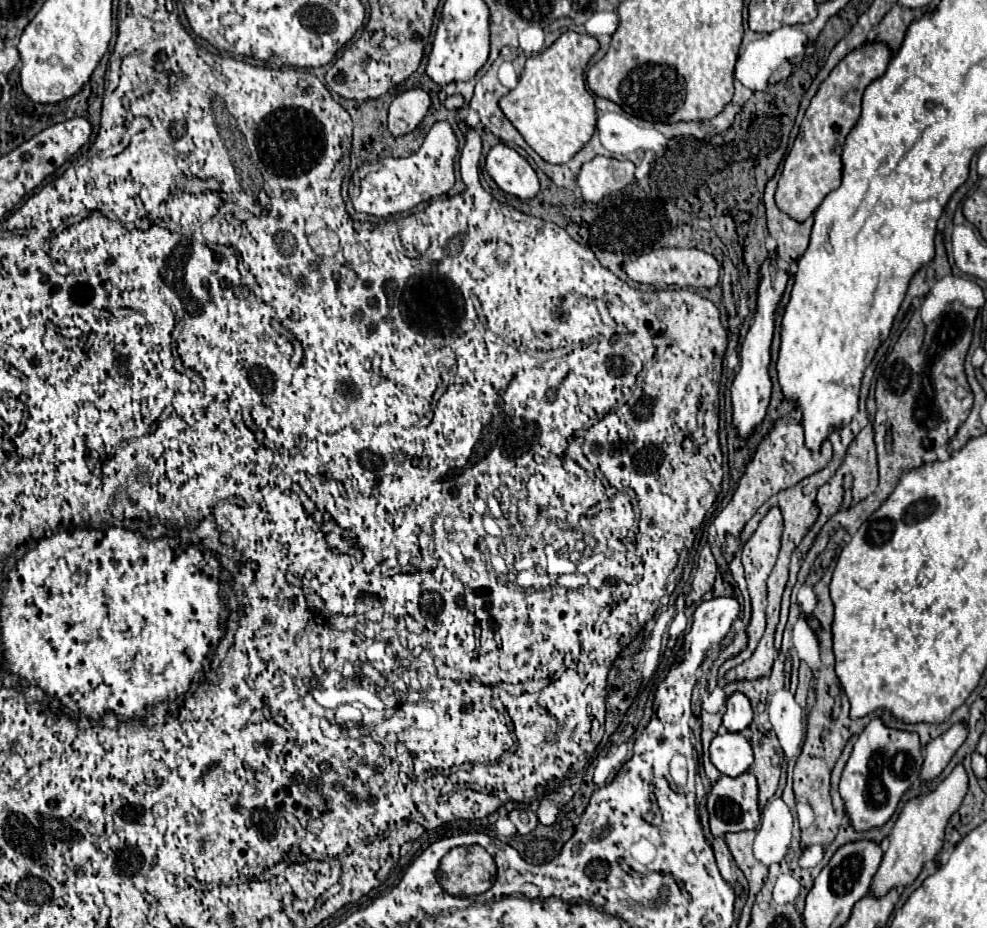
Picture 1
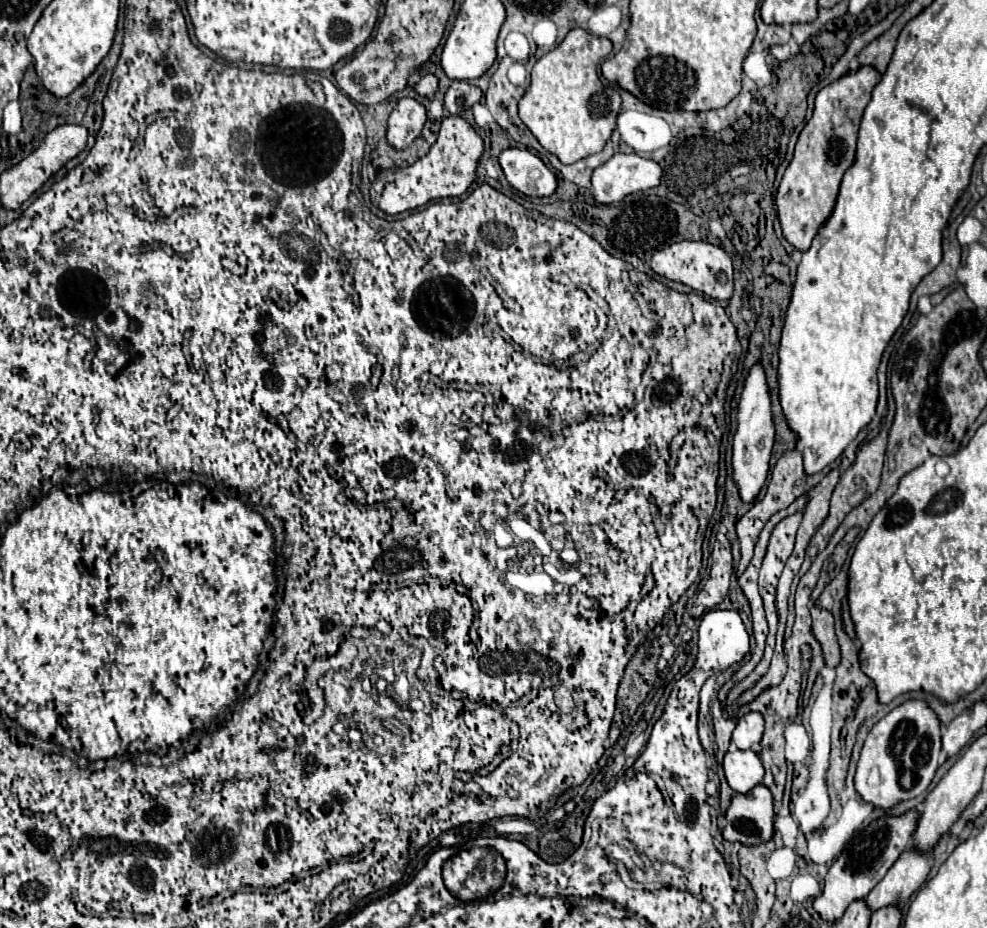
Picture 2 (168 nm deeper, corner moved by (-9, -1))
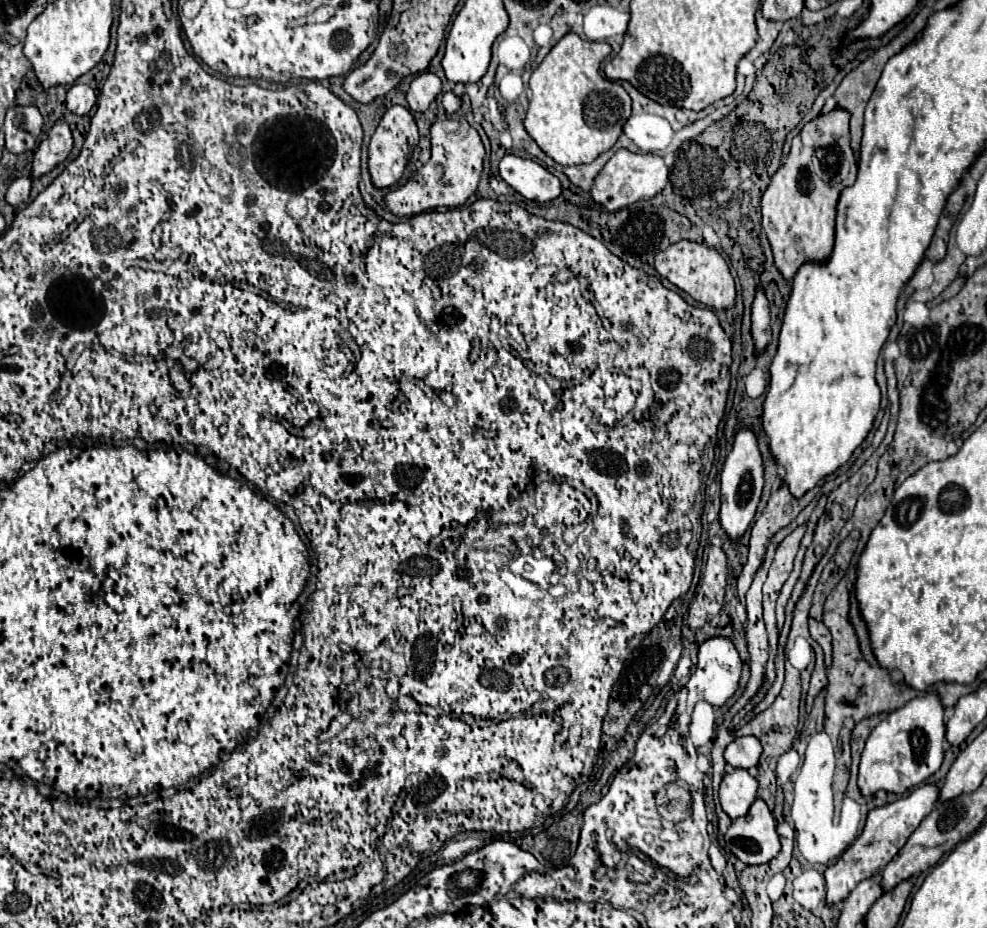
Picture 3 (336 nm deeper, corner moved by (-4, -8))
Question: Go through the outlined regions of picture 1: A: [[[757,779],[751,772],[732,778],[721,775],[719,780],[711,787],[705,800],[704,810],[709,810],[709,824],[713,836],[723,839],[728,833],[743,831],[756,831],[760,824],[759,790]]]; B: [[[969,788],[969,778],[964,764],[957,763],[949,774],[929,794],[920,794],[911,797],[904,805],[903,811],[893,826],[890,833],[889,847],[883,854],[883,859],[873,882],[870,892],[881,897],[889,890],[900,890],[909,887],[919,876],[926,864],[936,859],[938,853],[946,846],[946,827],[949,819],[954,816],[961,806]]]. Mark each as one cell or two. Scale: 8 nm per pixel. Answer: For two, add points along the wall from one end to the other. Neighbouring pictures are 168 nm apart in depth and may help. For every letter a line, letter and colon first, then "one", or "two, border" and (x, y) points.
A: one
B: one

